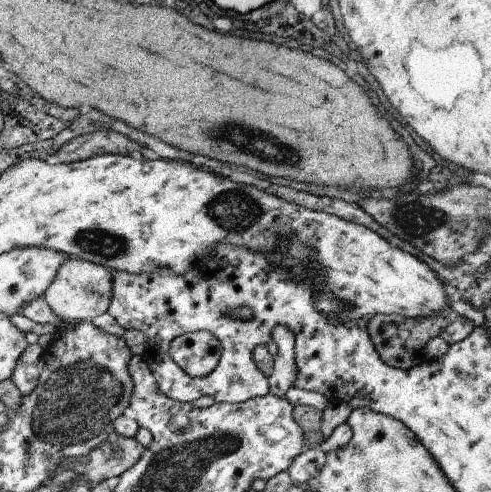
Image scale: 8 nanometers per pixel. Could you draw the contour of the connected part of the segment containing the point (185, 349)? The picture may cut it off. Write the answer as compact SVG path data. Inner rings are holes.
M207 330L185 332L169 342L167 350L175 366L179 366L189 378L207 378L213 374L221 360L221 344Z

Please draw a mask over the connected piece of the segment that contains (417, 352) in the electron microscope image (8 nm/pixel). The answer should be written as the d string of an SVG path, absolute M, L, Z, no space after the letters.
M447 308L441 314L433 314L431 318L401 318L401 316L371 316L369 318L369 334L373 338L373 344L379 352L379 356L383 358L383 362L387 362L393 368L403 368L403 370L411 370L413 366L419 366L427 360L427 352L425 346L429 340L437 338L441 334L441 330L445 330L451 322L457 320L457 314L451 312L451 308Z

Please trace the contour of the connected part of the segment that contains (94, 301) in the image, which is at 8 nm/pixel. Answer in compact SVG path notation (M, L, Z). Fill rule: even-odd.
M67 256L63 266L59 268L55 282L45 290L41 298L47 302L47 306L59 320L63 320L67 326L73 326L79 324L79 320L89 320L109 310L107 304L111 294L113 294L113 274L109 272L109 268Z

